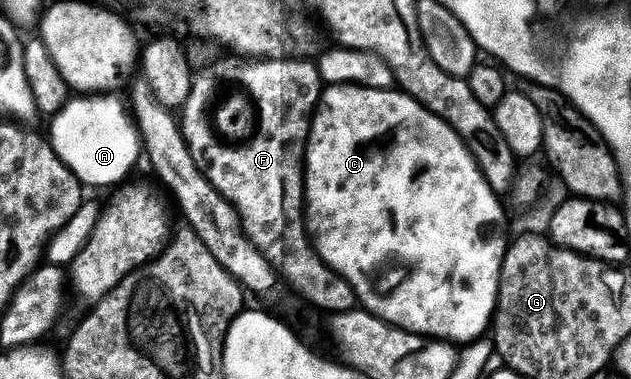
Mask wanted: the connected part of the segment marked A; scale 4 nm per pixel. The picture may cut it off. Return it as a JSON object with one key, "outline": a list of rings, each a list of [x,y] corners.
{"outline":[[[81,95],[69,100],[52,118],[52,147],[58,159],[81,180],[82,186],[120,186],[136,167],[137,159],[142,158],[143,142],[134,118],[128,112],[117,113],[113,100],[109,95]]]}

